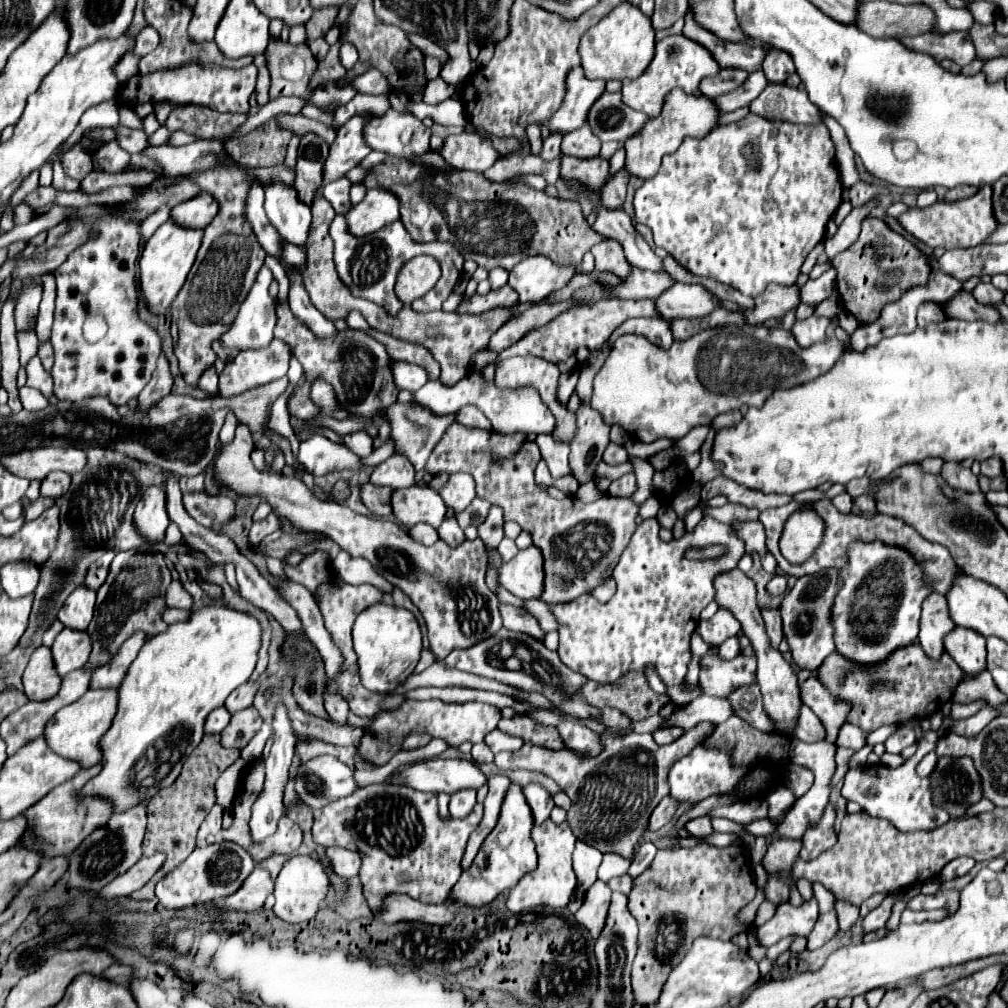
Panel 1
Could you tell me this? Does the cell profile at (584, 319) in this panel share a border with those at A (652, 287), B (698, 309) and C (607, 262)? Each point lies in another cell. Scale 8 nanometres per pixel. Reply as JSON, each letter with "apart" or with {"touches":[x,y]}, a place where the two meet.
{"A":{"touches":[630,299]},"B":{"touches":[655,308]},"C":"apart"}

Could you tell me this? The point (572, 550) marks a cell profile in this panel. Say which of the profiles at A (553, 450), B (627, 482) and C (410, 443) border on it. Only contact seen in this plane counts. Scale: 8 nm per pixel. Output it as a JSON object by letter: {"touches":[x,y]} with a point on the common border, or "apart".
{"A":{"touches":[538,448]},"B":{"touches":[619,497]},"C":{"touches":[437,442]}}

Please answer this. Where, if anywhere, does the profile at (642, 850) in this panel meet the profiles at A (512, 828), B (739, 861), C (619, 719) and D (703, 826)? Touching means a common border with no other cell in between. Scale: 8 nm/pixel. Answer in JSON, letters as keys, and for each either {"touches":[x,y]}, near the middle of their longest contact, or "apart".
{"A":"apart","B":{"touches":[648,867]},"C":{"touches":[636,843]},"D":"apart"}

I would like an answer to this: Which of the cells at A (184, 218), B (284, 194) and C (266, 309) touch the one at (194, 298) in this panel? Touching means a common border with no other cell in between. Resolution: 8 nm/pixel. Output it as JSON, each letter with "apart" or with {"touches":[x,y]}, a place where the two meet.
{"A":{"touches":[217,203]},"B":{"touches":[279,183]},"C":{"touches":[241,304]}}

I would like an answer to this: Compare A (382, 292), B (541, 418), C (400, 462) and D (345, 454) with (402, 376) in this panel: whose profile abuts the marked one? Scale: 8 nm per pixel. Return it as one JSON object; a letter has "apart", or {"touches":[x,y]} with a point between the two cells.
{"A":"apart","B":{"touches":[421,386]},"C":"apart","D":"apart"}

